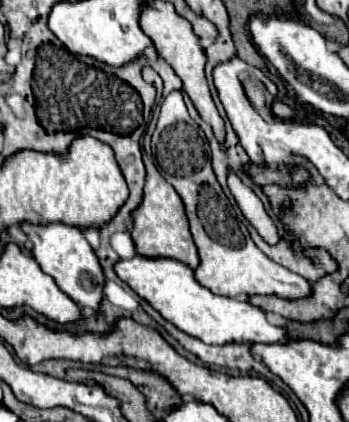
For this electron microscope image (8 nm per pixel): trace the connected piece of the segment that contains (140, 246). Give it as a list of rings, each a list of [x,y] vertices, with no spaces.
[[[144,152],[144,166],[146,166],[144,198],[140,206],[132,210],[132,228],[130,228],[130,236],[134,240],[136,252],[146,258],[172,258],[190,268],[196,268],[198,252],[192,242],[188,220],[178,192],[162,178],[162,174],[154,166],[154,156],[148,152]]]

